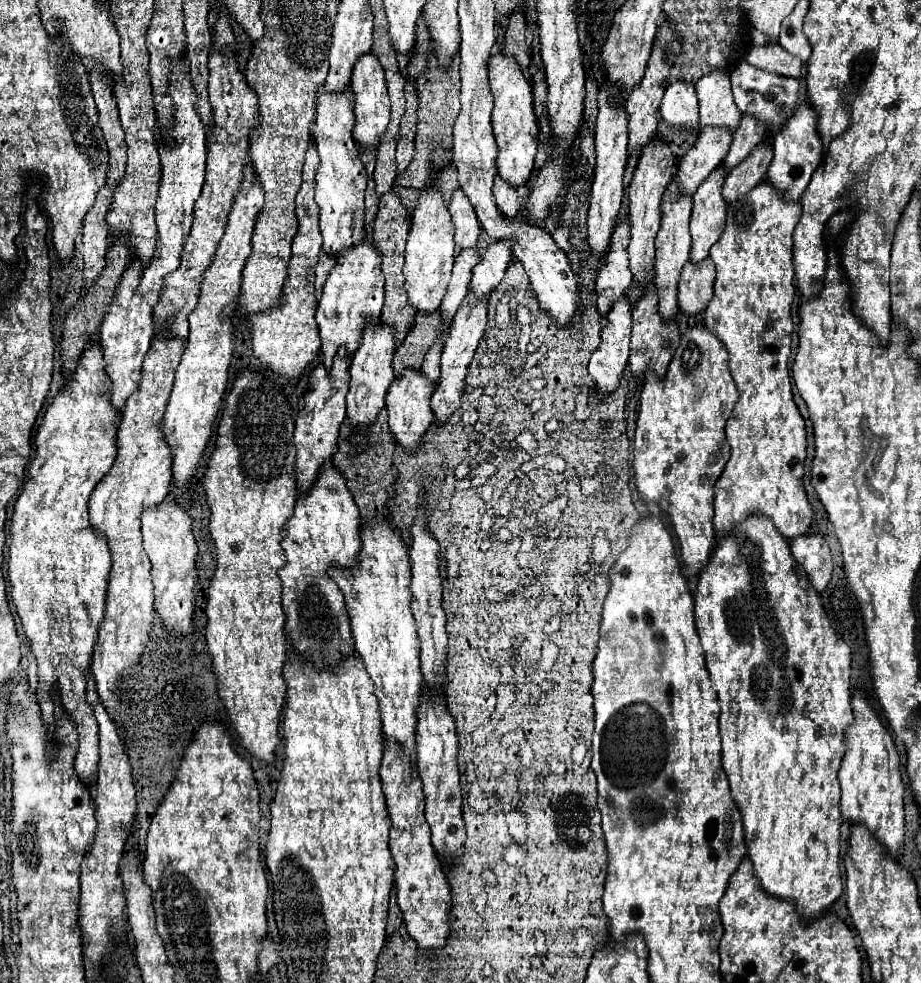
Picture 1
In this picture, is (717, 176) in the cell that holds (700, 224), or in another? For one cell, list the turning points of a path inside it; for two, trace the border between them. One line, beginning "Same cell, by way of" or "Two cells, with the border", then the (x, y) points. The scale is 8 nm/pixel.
Same cell, by way of (697, 200)

